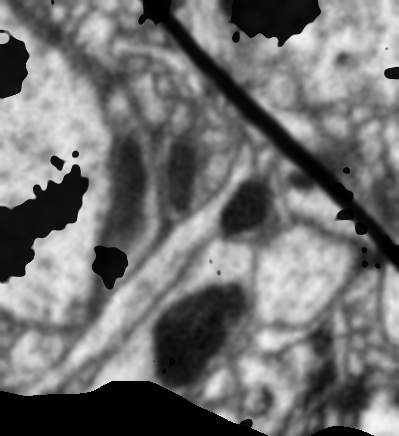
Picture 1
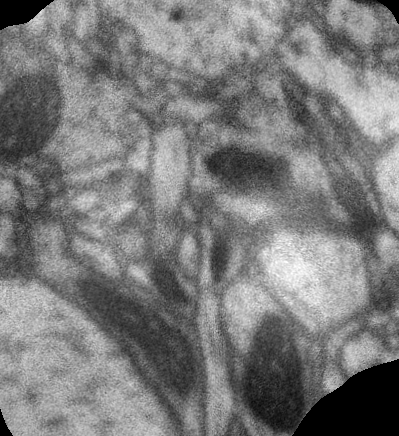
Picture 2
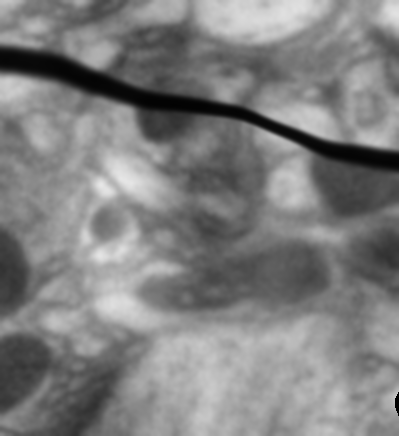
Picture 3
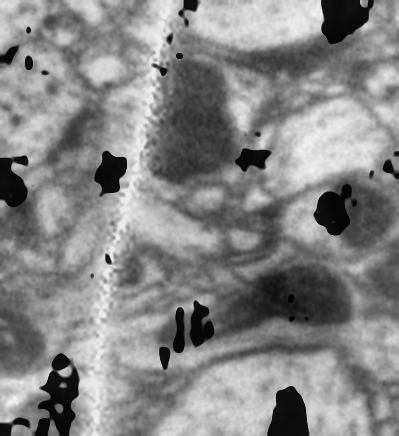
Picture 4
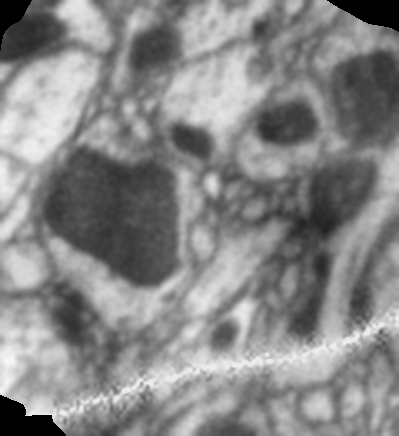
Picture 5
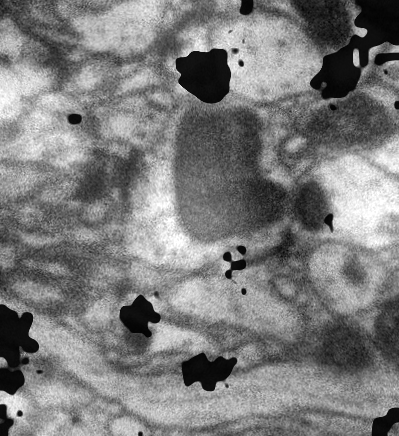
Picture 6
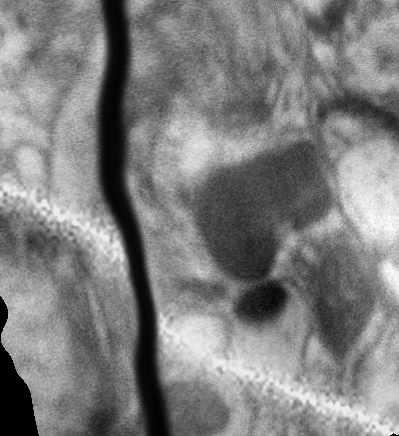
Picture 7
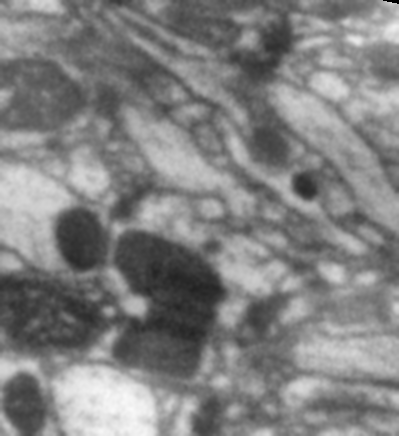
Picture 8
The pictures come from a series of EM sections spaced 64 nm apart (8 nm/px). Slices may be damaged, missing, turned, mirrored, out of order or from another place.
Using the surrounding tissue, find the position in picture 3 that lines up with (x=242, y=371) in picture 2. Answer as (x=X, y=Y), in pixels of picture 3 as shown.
(x=333, y=206)

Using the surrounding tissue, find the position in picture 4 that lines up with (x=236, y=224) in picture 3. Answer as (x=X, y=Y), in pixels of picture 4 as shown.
(x=251, y=251)

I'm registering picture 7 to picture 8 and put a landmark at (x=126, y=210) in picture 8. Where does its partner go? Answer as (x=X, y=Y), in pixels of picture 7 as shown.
(x=208, y=292)

